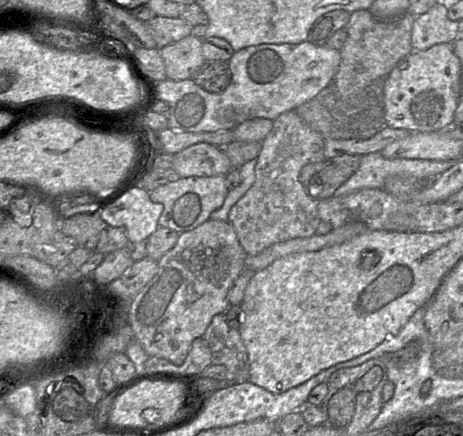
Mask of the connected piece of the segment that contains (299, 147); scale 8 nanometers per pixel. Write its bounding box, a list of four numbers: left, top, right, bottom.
[227,111,324,256]

